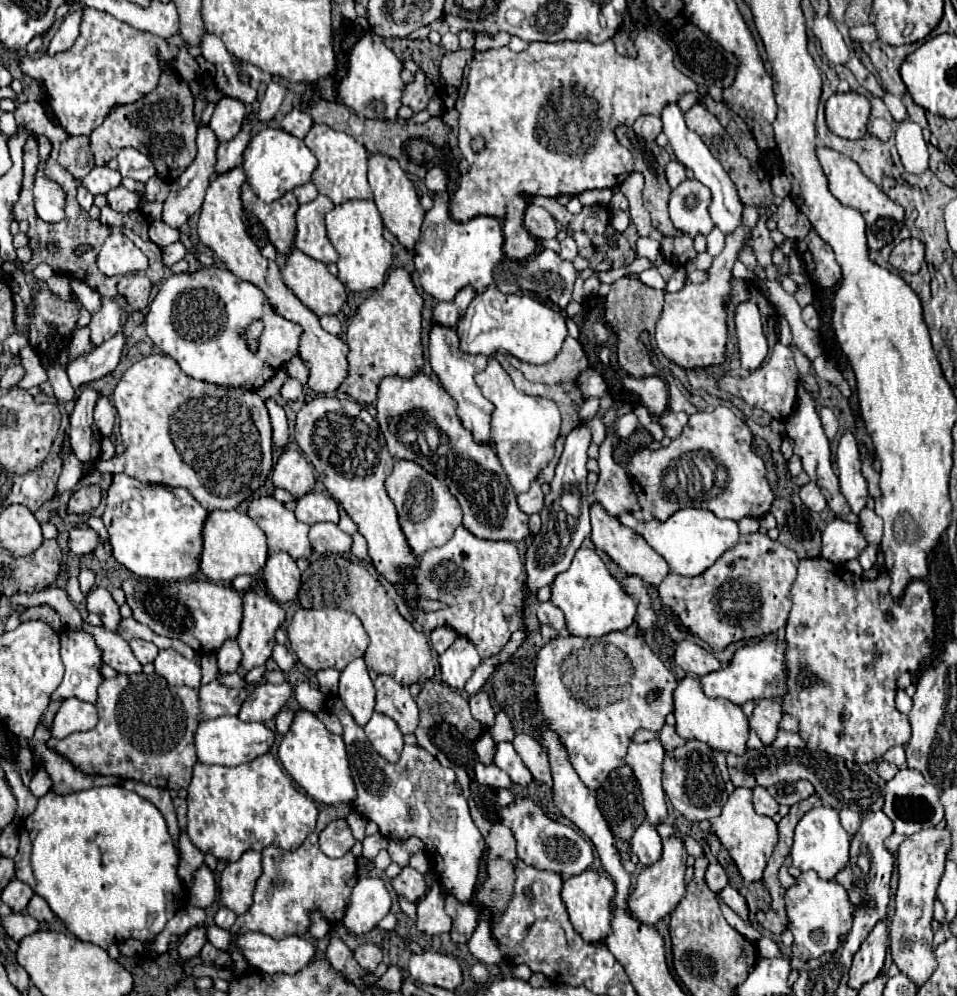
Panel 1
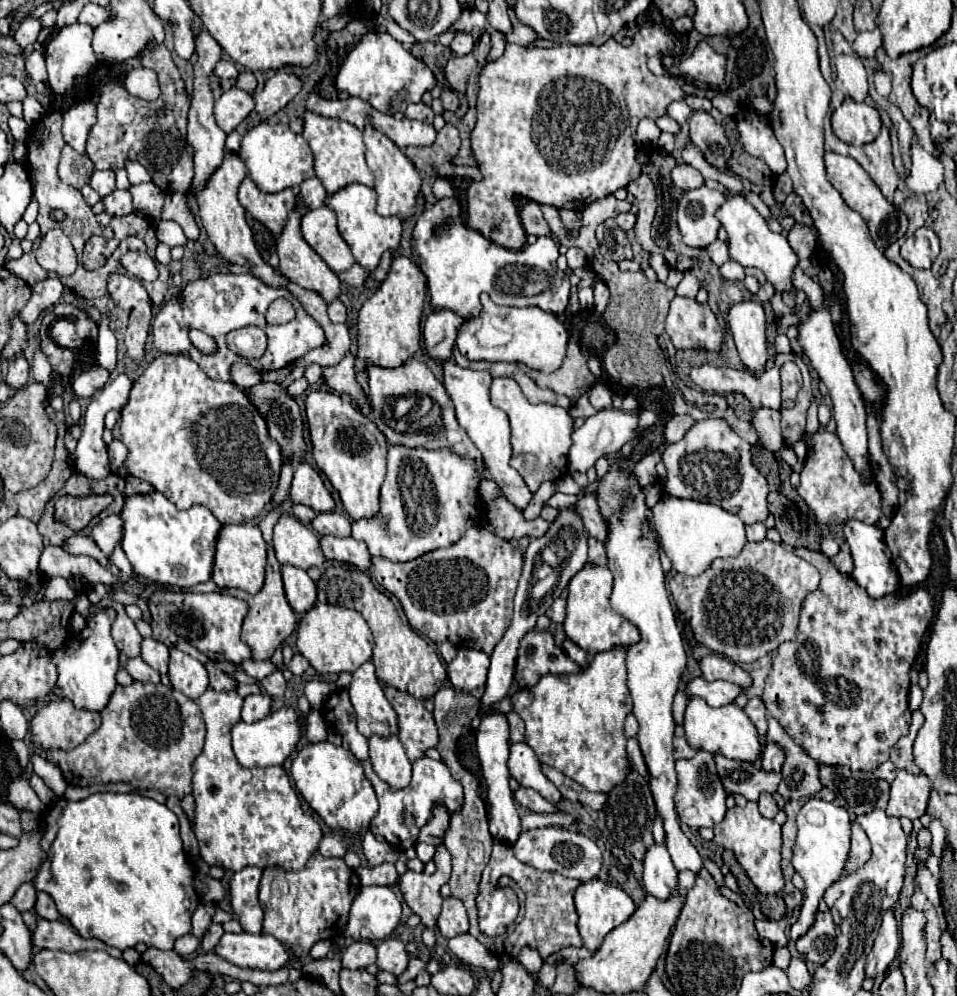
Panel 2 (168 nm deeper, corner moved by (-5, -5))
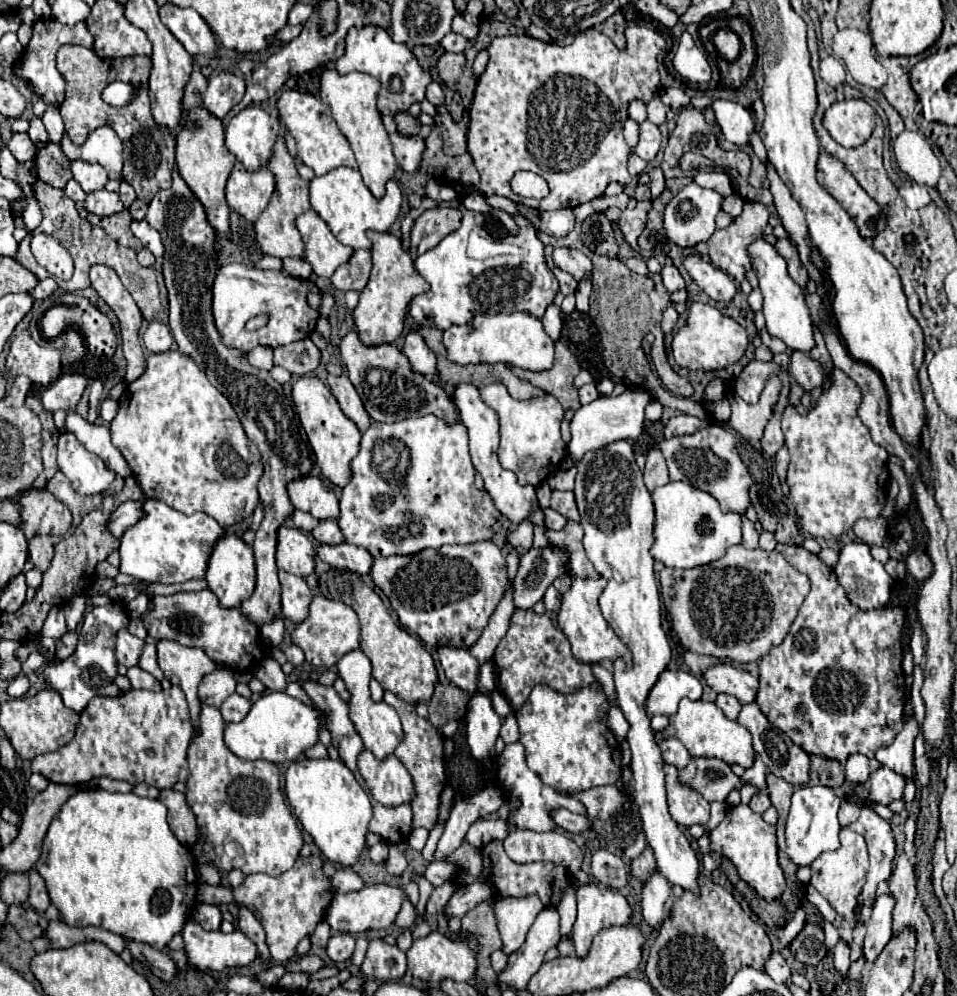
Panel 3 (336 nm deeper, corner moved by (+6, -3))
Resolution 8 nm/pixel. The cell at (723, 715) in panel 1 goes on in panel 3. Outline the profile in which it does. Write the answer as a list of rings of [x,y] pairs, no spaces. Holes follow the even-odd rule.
[[[681,699],[679,711],[669,717],[669,725],[663,731],[663,737],[677,737],[687,751],[693,757],[717,757],[727,763],[737,763],[741,767],[751,767],[755,759],[755,751],[751,745],[751,733],[739,725],[737,721],[731,721],[725,717],[725,713],[709,701],[691,701],[691,699]]]

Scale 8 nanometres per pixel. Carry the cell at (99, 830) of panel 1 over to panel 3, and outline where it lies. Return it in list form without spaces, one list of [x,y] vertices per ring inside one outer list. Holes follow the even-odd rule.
[[[103,789],[79,791],[71,795],[61,811],[53,817],[49,829],[47,867],[51,883],[47,885],[51,903],[59,909],[63,921],[71,927],[97,925],[127,941],[147,943],[155,949],[165,949],[175,933],[193,913],[197,893],[195,861],[167,825],[167,807],[157,799],[145,799],[135,793],[109,793]]]

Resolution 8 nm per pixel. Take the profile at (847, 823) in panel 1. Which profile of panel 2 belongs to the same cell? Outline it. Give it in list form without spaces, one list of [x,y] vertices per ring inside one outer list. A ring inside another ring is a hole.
[[[852,823],[852,847],[844,865],[844,875],[846,873],[854,873],[860,867],[864,867],[864,863],[870,859],[872,855],[872,845],[866,837],[866,833],[862,831],[862,827],[858,823]]]

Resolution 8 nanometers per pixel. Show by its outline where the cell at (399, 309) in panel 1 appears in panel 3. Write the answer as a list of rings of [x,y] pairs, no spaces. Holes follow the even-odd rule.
[[[367,233],[373,247],[373,271],[369,283],[361,291],[359,305],[353,309],[355,333],[363,341],[363,345],[391,345],[403,331],[403,321],[407,313],[407,305],[419,293],[427,291],[427,281],[413,267],[413,259],[407,251],[403,251],[401,241],[389,233]]]

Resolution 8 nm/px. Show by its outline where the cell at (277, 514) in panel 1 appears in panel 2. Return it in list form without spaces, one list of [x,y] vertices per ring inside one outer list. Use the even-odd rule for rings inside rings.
[[[282,515],[274,527],[274,549],[282,565],[294,565],[300,569],[324,565],[324,553],[320,549],[320,537],[314,529],[300,523],[294,515]]]

